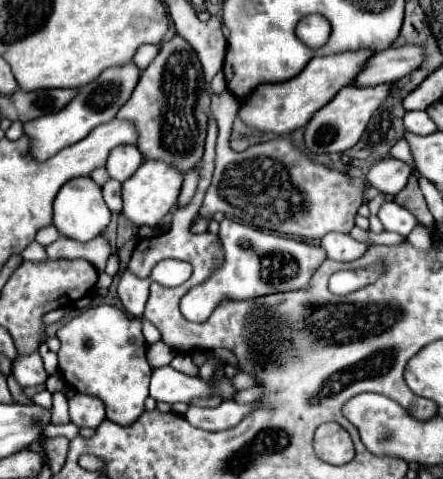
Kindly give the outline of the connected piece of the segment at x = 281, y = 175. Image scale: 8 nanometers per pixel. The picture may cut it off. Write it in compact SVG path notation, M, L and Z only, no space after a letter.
M208 89L208 95L220 135L216 143L216 169L212 185L206 191L200 215L212 217L216 211L222 211L226 217L240 219L246 225L250 221L252 227L276 231L304 241L318 241L330 231L352 231L356 211L364 203L362 179L350 179L344 173L310 161L298 147L294 147L290 139L266 141L242 153L232 151L228 141L240 99L228 89L222 93Z

